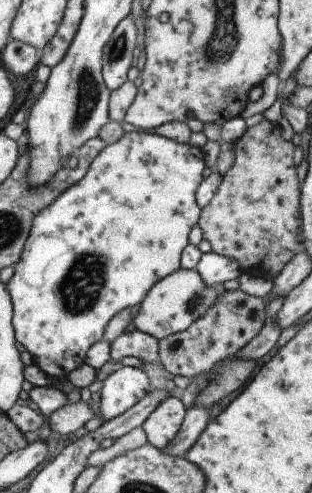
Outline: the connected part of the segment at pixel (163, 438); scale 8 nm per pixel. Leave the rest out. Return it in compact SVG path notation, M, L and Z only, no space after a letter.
M177 395L162 399L141 423L147 443L156 449L164 449L179 430L186 410Z

